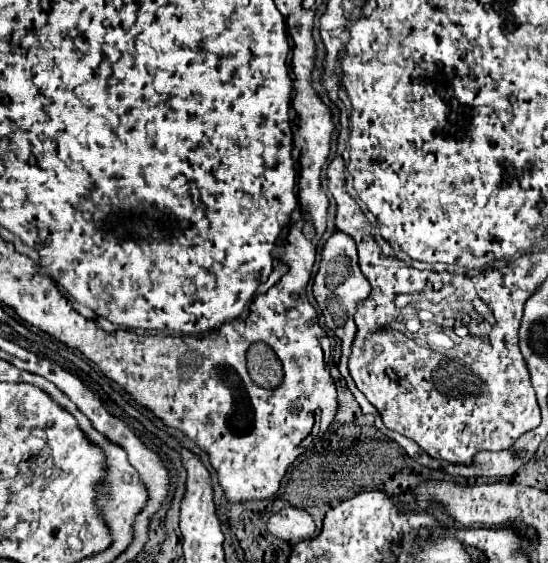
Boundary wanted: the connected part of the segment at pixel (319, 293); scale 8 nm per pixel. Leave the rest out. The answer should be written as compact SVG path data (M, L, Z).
M333 233L327 243L323 245L321 251L321 263L319 263L319 273L313 279L313 297L325 317L325 325L335 333L335 337L341 339L341 355L345 355L345 359L349 359L349 349L355 337L355 321L353 321L353 313L355 313L355 303L361 299L365 299L371 291L369 281L363 277L359 265L357 265L357 249L355 249L355 241L351 237L345 237L343 233Z

